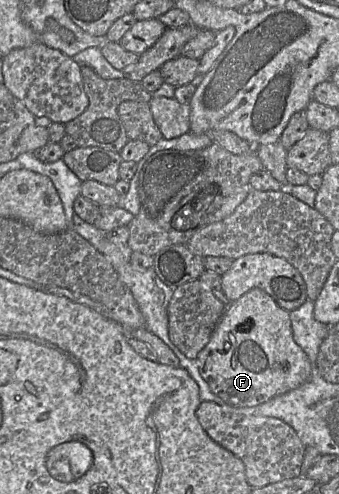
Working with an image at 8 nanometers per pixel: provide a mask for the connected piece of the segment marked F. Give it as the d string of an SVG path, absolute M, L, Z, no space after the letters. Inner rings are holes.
M258 288L231 302L196 359L212 393L234 407L256 406L298 388L309 380L313 368L293 339L289 312Z

